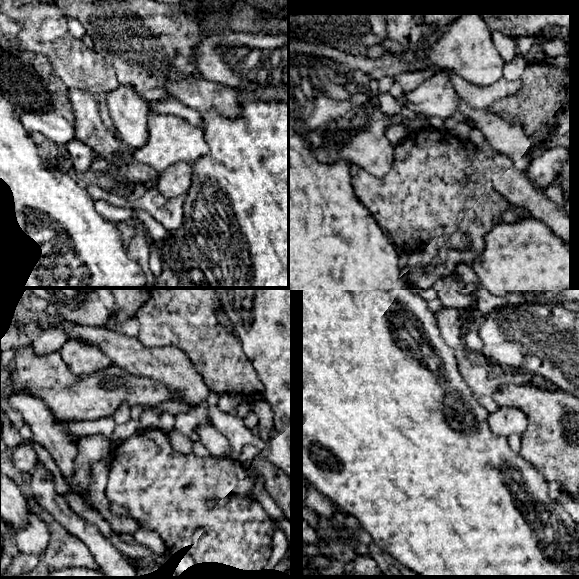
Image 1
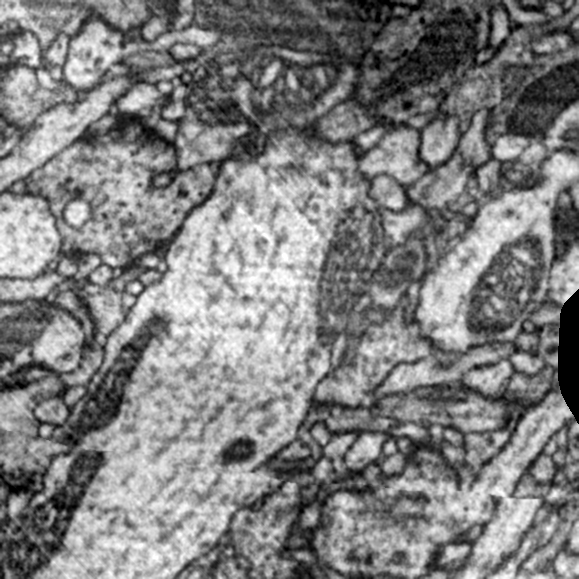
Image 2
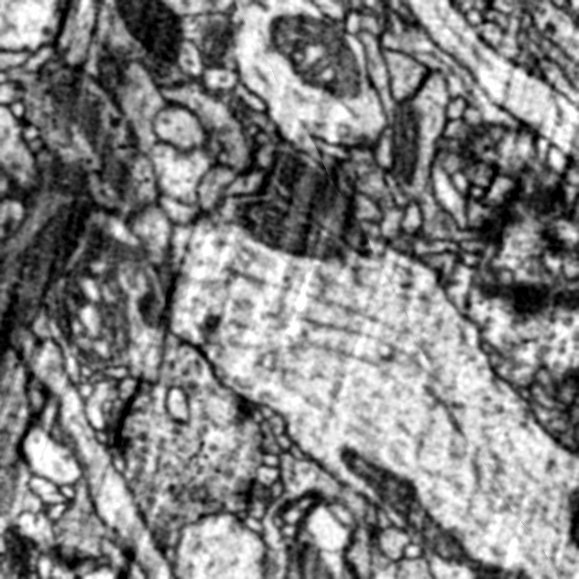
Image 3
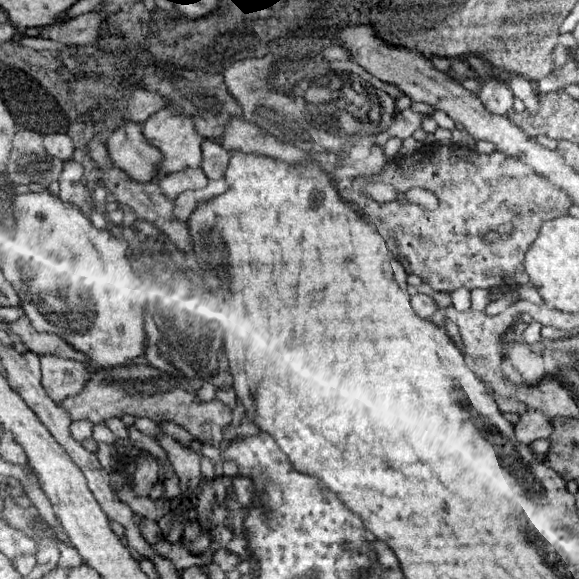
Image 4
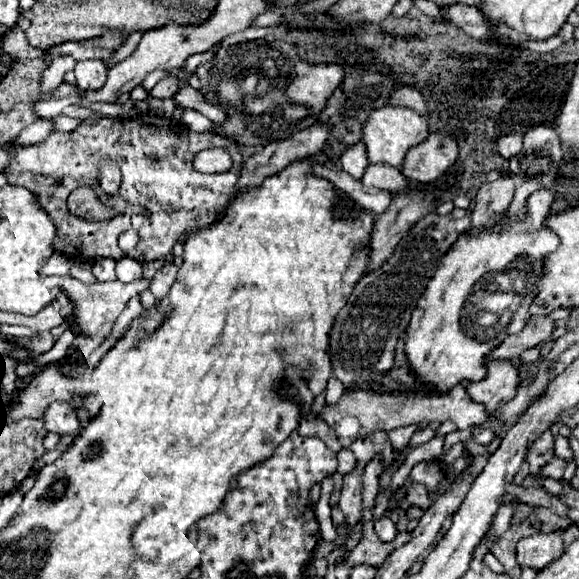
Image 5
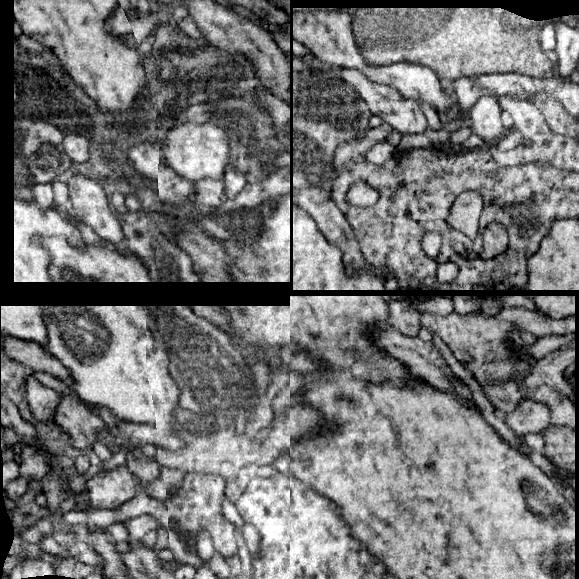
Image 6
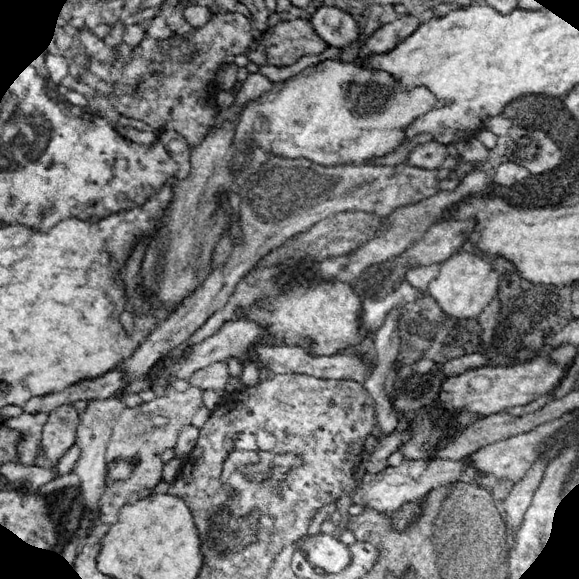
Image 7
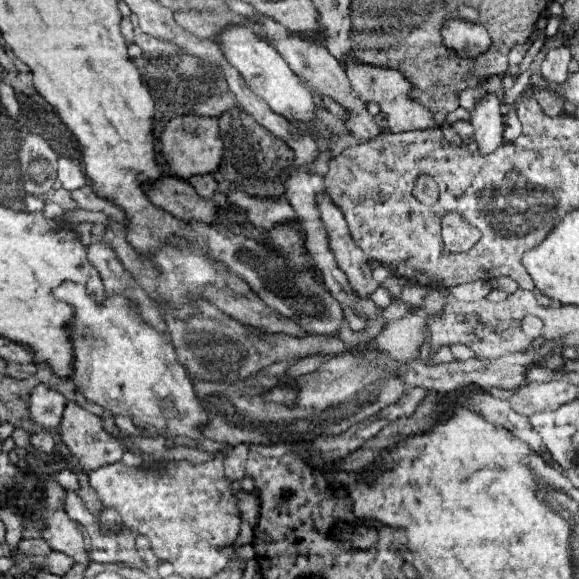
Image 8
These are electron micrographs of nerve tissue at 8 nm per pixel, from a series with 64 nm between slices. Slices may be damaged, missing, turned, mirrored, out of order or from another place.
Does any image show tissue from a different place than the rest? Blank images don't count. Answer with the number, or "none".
none

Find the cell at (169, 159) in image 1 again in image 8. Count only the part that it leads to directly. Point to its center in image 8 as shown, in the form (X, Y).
(191, 144)

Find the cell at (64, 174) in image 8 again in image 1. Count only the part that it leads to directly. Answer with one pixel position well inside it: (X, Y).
(57, 130)

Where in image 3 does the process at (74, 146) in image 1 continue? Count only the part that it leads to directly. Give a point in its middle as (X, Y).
(215, 77)

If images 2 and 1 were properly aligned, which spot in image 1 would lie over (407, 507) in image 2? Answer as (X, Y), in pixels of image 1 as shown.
(197, 489)

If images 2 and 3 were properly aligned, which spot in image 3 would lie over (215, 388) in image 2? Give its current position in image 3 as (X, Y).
(391, 374)

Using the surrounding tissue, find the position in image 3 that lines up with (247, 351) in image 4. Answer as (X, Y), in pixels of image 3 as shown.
(382, 286)

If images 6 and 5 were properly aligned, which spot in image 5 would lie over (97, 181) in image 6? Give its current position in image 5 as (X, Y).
(485, 184)

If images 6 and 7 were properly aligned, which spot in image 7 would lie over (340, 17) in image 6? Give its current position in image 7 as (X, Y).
(502, 492)

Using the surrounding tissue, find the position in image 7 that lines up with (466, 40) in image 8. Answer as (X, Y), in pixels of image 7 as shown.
(394, 577)

